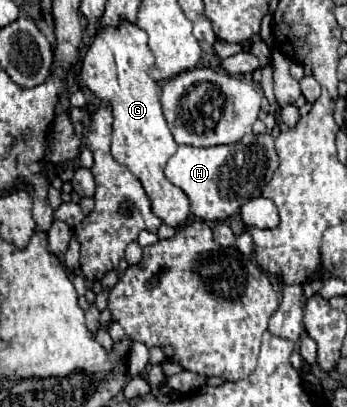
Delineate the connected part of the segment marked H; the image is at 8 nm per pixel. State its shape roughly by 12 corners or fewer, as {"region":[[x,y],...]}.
{"region":[[269,132],[179,146],[165,176],[219,222],[271,180]]}

